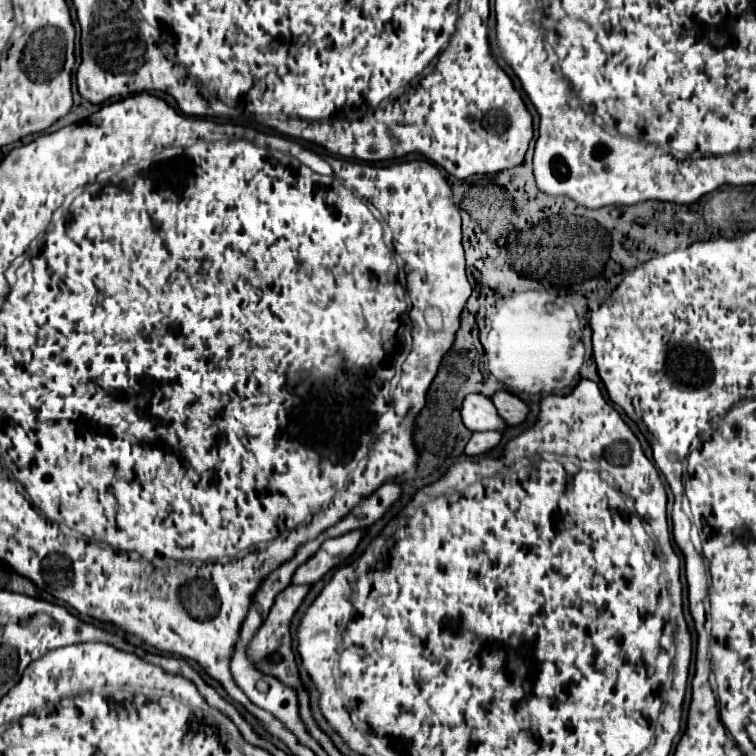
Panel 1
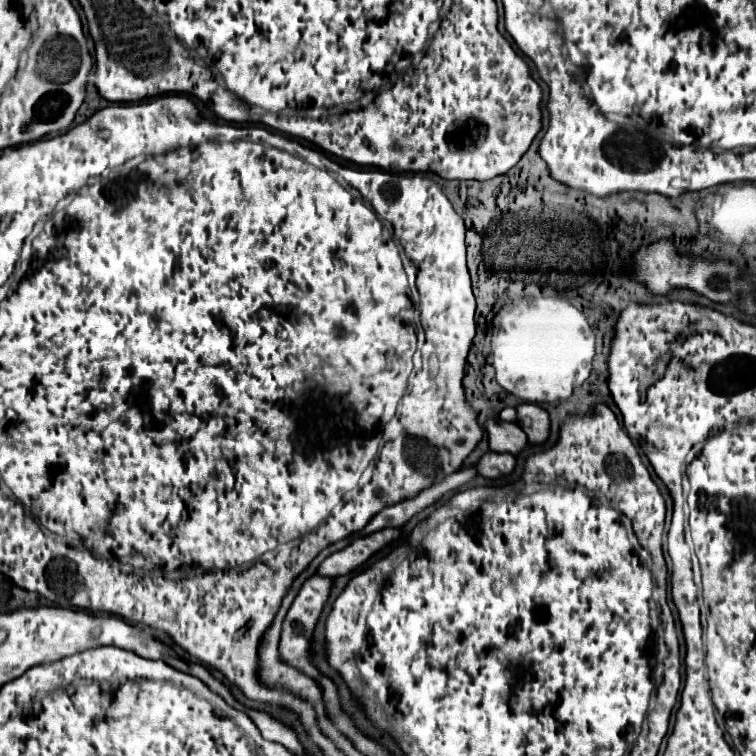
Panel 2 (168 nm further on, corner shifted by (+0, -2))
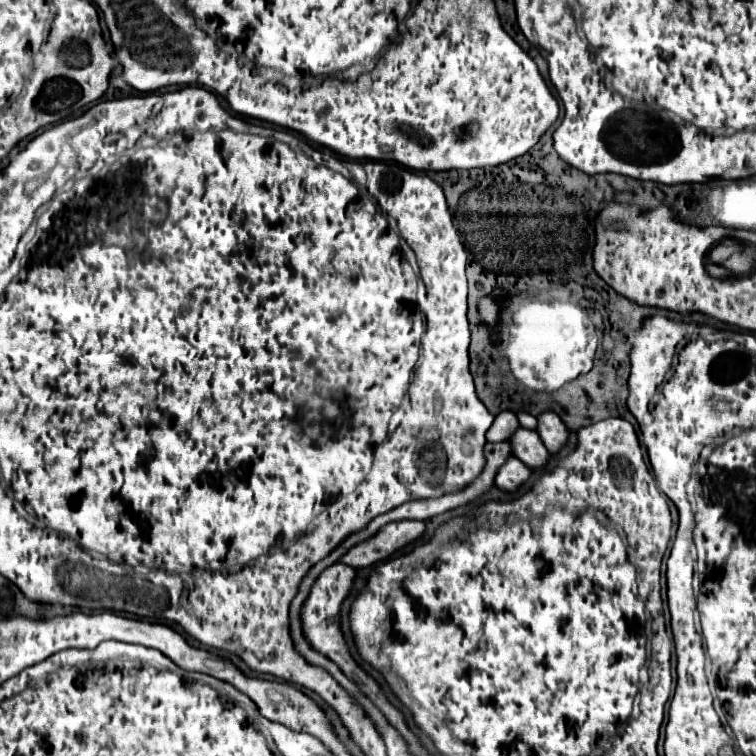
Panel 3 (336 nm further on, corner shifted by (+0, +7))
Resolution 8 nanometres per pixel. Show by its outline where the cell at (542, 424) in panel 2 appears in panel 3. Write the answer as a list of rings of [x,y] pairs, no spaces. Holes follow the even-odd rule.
[[[545,411],[537,417],[537,433],[551,453],[557,453],[567,441],[567,429],[557,413]]]

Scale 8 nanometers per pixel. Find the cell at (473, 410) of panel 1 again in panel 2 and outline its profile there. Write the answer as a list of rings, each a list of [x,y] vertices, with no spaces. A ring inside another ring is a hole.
[[[489,418],[485,422],[487,436],[489,436],[489,448],[495,452],[511,452],[513,456],[519,456],[527,448],[527,436],[517,424],[499,422],[497,418]]]

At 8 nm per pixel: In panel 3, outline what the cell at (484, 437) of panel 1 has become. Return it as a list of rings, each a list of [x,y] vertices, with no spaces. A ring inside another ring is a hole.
[[[509,457],[497,471],[497,477],[495,477],[495,485],[503,491],[515,491],[523,481],[527,481],[531,475],[529,467],[519,461],[517,457]]]

